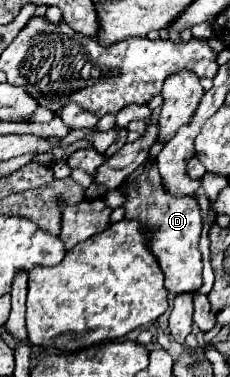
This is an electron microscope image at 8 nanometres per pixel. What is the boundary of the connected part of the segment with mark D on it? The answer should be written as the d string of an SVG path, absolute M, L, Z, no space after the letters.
M147 158L137 172L133 172L123 186L119 188L125 194L125 218L127 220L139 220L143 228L149 230L149 248L155 252L161 270L165 274L165 288L169 294L193 294L201 288L203 284L203 256L199 252L199 238L203 230L203 220L201 220L201 210L195 202L193 196L187 198L177 198L165 192L161 184L161 176L157 172L155 158Z

